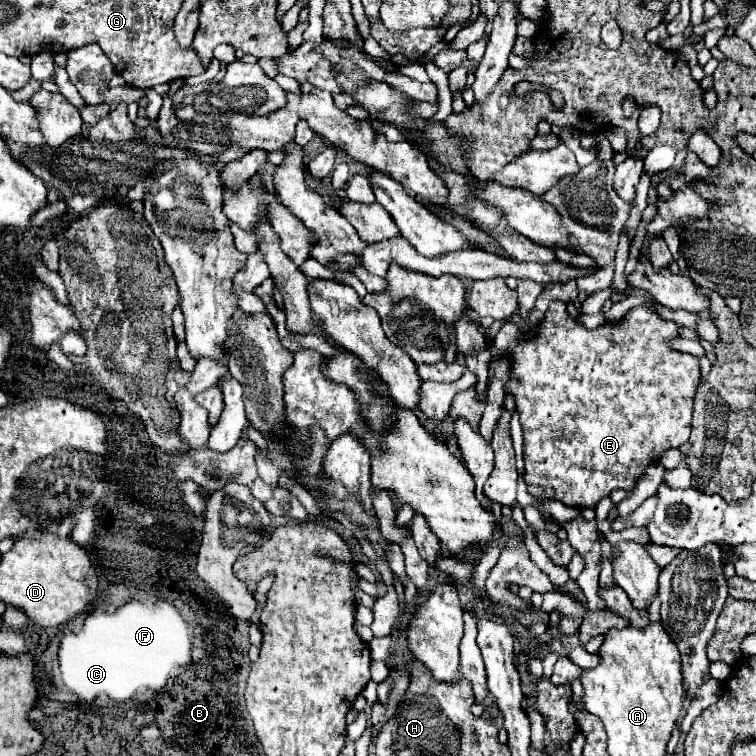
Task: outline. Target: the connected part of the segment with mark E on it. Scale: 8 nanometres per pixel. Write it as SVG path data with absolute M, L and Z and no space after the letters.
M551 301L549 309L535 329L533 335L523 335L517 345L511 343L507 349L507 357L511 361L509 367L509 381L505 383L505 393L513 395L521 429L523 429L523 459L525 459L525 483L533 497L537 499L551 499L561 501L567 507L595 507L603 497L607 497L613 489L625 489L631 491L641 477L641 473L659 461L661 453L671 447L681 447L689 439L689 421L693 411L693 393L697 391L701 373L699 373L699 361L693 355L685 355L679 351L673 351L667 345L669 337L677 337L679 325L673 321L663 321L657 313L653 313L649 307L641 305L637 309L631 309L623 321L619 323L605 323L597 329L583 327L575 317L571 317L565 309L563 301Z

